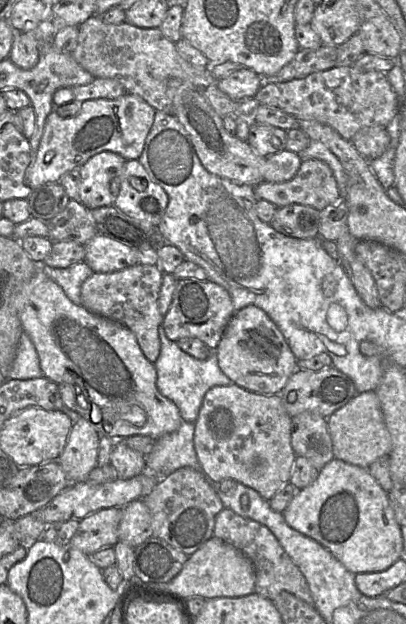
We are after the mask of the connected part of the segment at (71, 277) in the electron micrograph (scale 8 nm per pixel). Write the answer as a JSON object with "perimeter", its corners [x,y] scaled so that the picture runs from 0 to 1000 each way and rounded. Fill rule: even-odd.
{"perimeter":[[[207,418],[165,429],[133,429],[101,425],[111,441],[140,454],[160,473],[185,489],[200,489],[200,460],[207,450],[232,436]]]}

